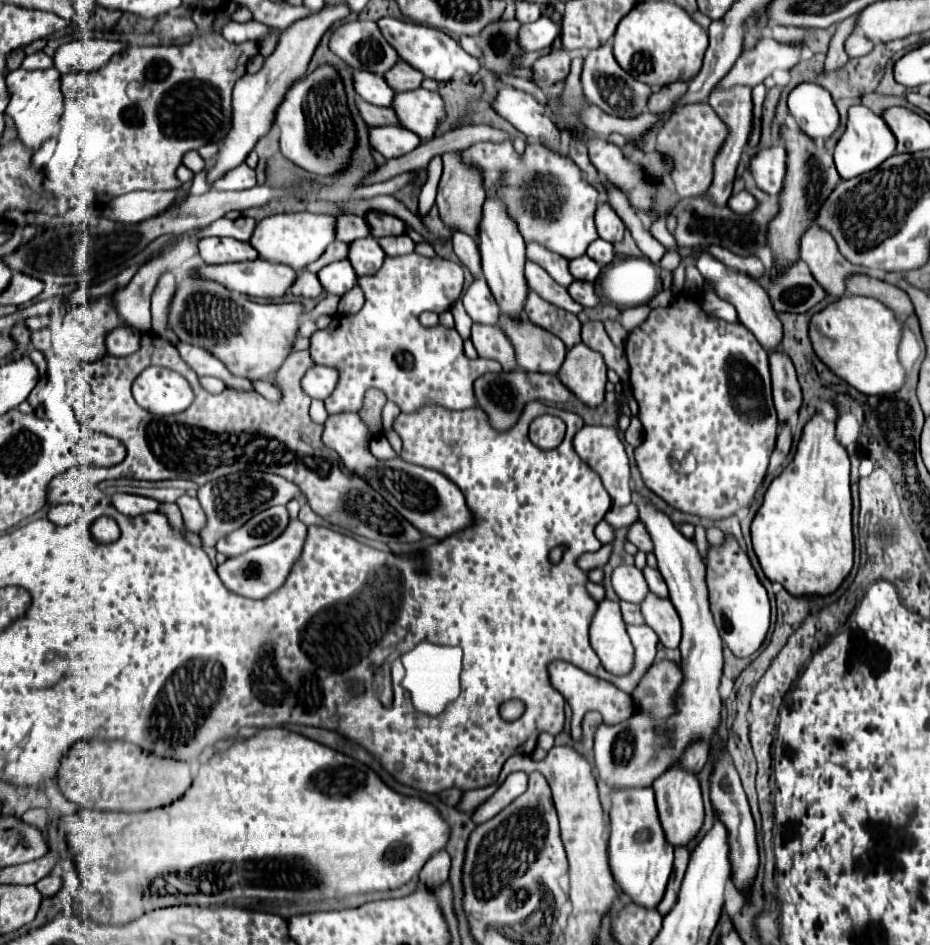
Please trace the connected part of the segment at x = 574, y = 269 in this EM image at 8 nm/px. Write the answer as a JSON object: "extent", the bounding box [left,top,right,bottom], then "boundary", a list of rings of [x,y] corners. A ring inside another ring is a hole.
{"extent":[570,256,600,282],"boundary":[[[582,256],[582,258],[574,258],[570,260],[570,272],[576,280],[586,280],[586,282],[594,282],[598,276],[600,276],[600,266],[588,258],[588,256]]]}

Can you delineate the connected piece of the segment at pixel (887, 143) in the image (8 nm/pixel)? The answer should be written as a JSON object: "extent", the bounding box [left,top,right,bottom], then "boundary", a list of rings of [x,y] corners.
{"extent":[834,106,896,178],"boundary":[[[852,106],[848,110],[846,132],[842,134],[842,138],[834,148],[834,162],[836,162],[838,174],[842,178],[854,178],[862,172],[870,172],[878,168],[878,164],[882,164],[886,158],[890,158],[894,152],[896,152],[896,138],[888,128],[888,124],[884,122],[884,118],[876,116],[866,106]]]}

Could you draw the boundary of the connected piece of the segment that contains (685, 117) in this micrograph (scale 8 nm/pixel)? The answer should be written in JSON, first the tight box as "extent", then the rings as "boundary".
{"extent":[656,104,726,198],"boundary":[[[690,104],[690,108],[682,108],[682,112],[678,112],[678,116],[672,116],[670,124],[666,124],[662,132],[658,132],[656,148],[674,156],[674,172],[670,176],[680,198],[696,196],[698,192],[706,192],[710,188],[712,160],[718,144],[722,144],[722,136],[726,136],[726,128],[722,128],[722,120],[714,116],[714,110],[708,104]]]}

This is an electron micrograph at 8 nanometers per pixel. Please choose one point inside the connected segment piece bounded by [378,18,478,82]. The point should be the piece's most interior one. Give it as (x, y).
(438, 56)

